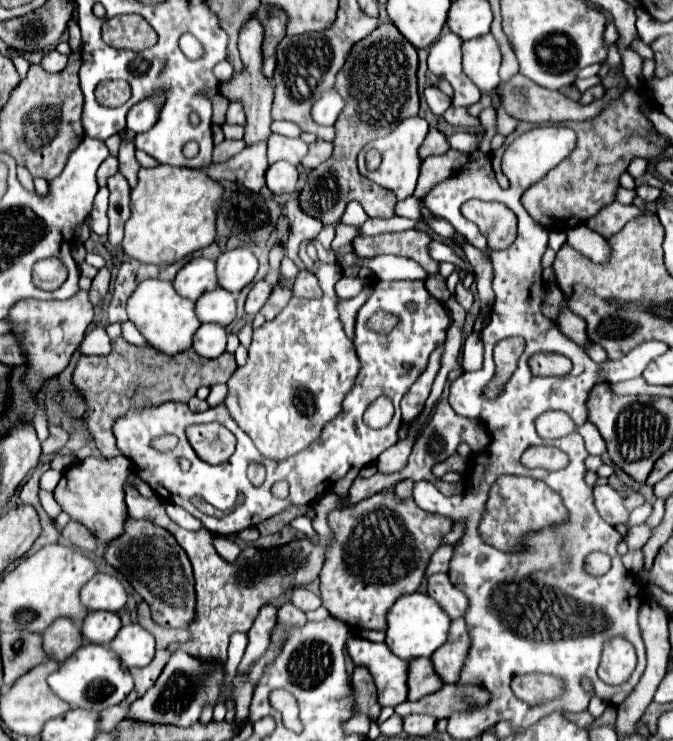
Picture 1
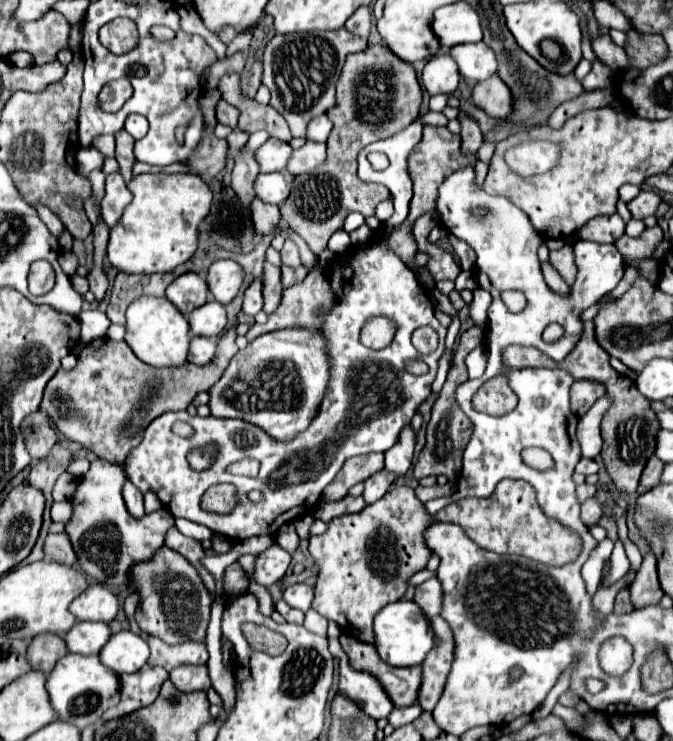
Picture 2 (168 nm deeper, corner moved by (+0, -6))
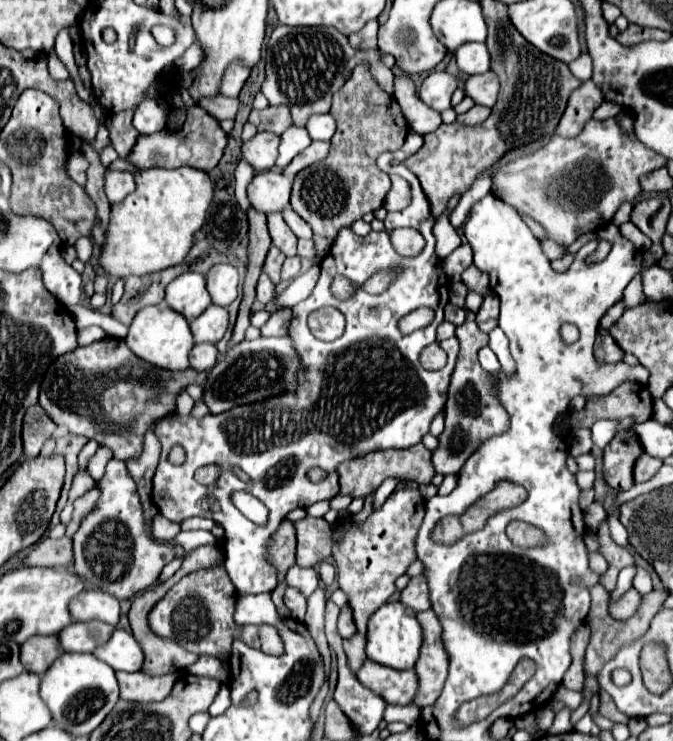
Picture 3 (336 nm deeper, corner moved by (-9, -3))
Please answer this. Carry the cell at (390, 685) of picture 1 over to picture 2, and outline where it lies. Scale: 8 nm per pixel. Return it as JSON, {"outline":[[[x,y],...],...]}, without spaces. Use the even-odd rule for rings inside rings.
{"outline":[[[329,638],[329,650],[335,658],[339,658],[339,694],[345,694],[355,704],[361,706],[361,710],[373,718],[381,720],[387,718],[387,714],[393,710],[393,704],[389,696],[383,692],[381,684],[367,672],[355,672],[351,670],[347,662],[347,654],[343,652],[337,638]]]}

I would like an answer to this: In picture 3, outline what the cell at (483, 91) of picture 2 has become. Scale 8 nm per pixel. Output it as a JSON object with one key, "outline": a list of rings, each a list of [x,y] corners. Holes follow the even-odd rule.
{"outline":[[[494,71],[482,73],[482,75],[472,75],[466,81],[466,95],[472,97],[478,105],[494,107],[498,99],[498,89],[500,89],[500,79],[496,77]]]}

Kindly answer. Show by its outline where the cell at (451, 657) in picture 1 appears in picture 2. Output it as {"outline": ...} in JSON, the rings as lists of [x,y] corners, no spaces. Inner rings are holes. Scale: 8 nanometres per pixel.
{"outline":[[[431,618],[431,628],[435,632],[435,646],[431,648],[431,652],[427,654],[427,658],[423,660],[423,668],[421,668],[421,688],[419,688],[419,706],[427,712],[431,712],[439,700],[439,694],[445,686],[445,678],[447,672],[451,668],[451,658],[453,658],[453,650],[455,650],[455,642],[453,642],[453,634],[451,628],[445,626],[445,622],[441,622],[441,618]]]}

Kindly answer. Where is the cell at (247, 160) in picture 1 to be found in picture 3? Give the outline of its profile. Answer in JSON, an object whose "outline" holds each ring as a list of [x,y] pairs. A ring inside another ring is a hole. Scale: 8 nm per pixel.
{"outline":[[[268,213],[268,231],[272,245],[276,245],[286,257],[296,255],[296,235],[286,225],[282,213]]]}

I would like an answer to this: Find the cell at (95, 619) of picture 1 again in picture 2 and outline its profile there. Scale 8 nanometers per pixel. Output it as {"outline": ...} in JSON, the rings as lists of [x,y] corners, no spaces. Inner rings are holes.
{"outline":[[[75,622],[75,626],[63,636],[69,652],[75,654],[99,654],[111,636],[111,628],[103,622]]]}

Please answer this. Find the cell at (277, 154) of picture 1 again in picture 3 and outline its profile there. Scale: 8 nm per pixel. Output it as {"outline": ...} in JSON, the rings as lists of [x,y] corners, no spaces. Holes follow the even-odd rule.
{"outline":[[[256,133],[250,141],[242,145],[242,155],[256,171],[266,171],[276,165],[278,159],[278,145],[280,137],[272,133]]]}

